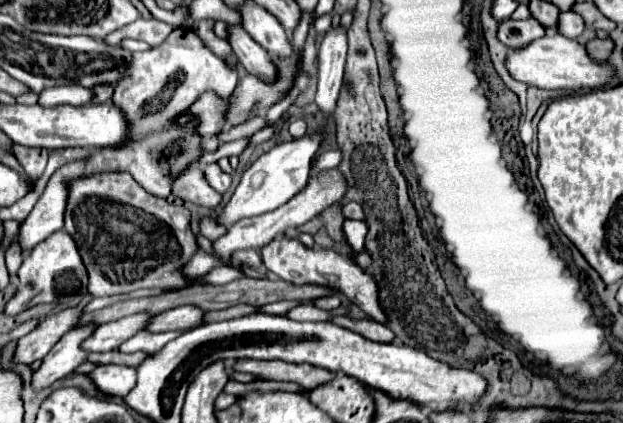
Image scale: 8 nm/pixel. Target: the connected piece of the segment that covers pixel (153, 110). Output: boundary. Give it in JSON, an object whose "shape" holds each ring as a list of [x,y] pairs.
{"shape":[[[174,28],[170,36],[156,48],[132,52],[130,70],[126,70],[126,78],[122,78],[122,82],[116,82],[112,102],[114,106],[122,108],[126,118],[130,118],[130,134],[134,134],[138,142],[134,142],[134,146],[126,146],[126,150],[92,150],[86,162],[68,162],[66,166],[58,168],[48,180],[46,190],[36,202],[34,210],[20,226],[22,250],[32,250],[38,242],[46,240],[50,234],[62,228],[68,182],[72,180],[102,172],[130,172],[144,190],[166,198],[172,192],[176,174],[182,174],[186,166],[198,162],[204,154],[202,138],[194,138],[194,134],[186,134],[186,130],[174,130],[174,126],[170,126],[170,118],[174,118],[174,114],[182,114],[190,102],[196,102],[198,96],[206,94],[208,90],[214,90],[214,94],[220,98],[228,98],[236,84],[236,70],[216,58],[200,42],[200,38],[186,28]]]}

